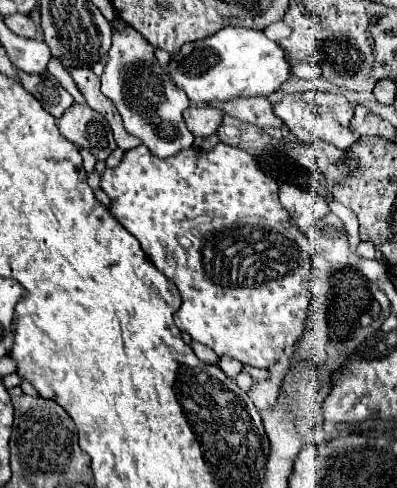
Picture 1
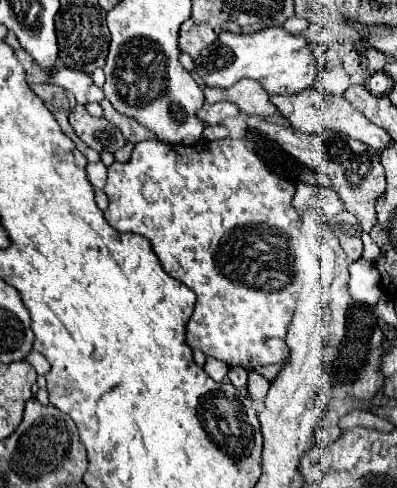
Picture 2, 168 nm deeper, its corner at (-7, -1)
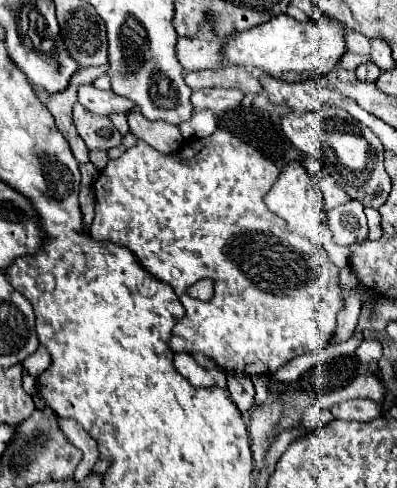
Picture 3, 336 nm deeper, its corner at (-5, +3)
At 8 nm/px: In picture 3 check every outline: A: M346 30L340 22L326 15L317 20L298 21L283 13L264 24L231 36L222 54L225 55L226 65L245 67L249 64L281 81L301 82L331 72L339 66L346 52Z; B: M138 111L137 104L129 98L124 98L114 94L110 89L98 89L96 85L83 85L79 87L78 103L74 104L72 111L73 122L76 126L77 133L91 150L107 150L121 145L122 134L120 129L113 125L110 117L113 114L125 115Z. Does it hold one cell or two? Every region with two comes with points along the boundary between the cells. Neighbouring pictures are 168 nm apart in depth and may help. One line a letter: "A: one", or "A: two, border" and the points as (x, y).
A: one
B: two, border (78, 103), (94, 113), (109, 117)

